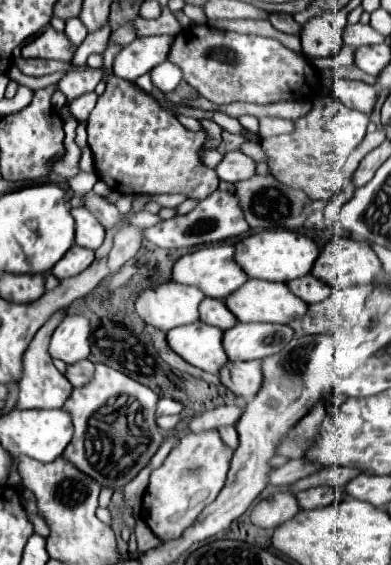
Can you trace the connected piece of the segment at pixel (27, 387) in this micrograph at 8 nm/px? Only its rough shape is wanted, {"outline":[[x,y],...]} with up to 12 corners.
{"outline":[[58,309],[22,357],[18,409],[60,409],[72,391],[52,365]]}

